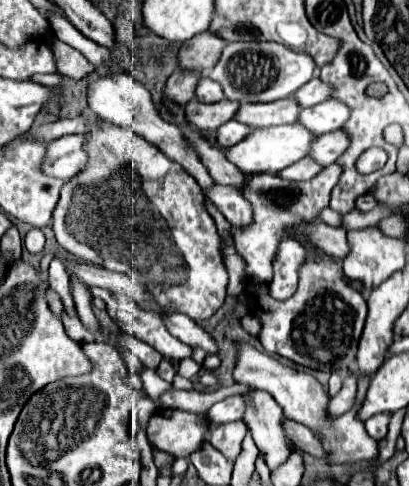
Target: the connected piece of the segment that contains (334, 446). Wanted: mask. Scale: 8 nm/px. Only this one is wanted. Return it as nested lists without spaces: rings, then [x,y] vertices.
[[[247,344],[239,348],[239,362],[233,368],[233,378],[239,384],[249,384],[253,388],[267,390],[277,400],[277,404],[283,408],[287,418],[297,420],[297,422],[305,424],[307,428],[311,428],[319,436],[319,440],[323,444],[323,450],[327,452],[327,456],[323,458],[327,464],[363,462],[363,460],[371,460],[371,458],[377,456],[377,442],[367,436],[363,422],[357,418],[357,410],[361,408],[361,404],[365,400],[365,392],[367,392],[367,384],[369,384],[367,376],[359,376],[359,390],[357,390],[355,404],[353,404],[351,410],[347,410],[341,416],[331,416],[329,414],[329,410],[327,410],[329,394],[317,378],[313,378],[311,374],[305,374],[305,372],[297,372],[295,368],[283,366],[281,362],[277,362],[269,354],[265,358],[263,352],[253,350]]]

